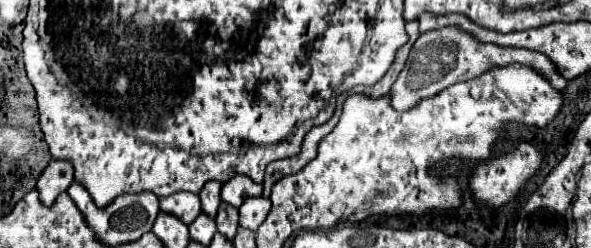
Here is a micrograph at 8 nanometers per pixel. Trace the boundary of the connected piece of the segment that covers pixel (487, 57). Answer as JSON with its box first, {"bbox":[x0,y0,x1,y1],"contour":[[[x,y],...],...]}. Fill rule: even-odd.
{"bbox":[390,27,568,111],"contour":[[[444,27],[444,29],[434,29],[434,31],[426,31],[418,37],[418,41],[414,43],[408,61],[404,65],[404,69],[400,71],[390,95],[392,95],[392,107],[398,111],[406,111],[410,109],[414,103],[436,95],[438,91],[466,81],[466,79],[474,79],[478,75],[482,75],[482,71],[494,67],[494,65],[510,65],[510,63],[522,63],[522,65],[530,65],[534,69],[538,69],[542,75],[546,75],[552,83],[552,87],[556,89],[566,89],[568,79],[564,79],[558,73],[558,67],[554,65],[552,59],[548,59],[548,55],[542,55],[538,51],[526,51],[526,49],[512,49],[512,47],[498,47],[492,43],[482,43],[478,41],[474,35],[470,35],[468,31],[460,29],[460,27]]]}

